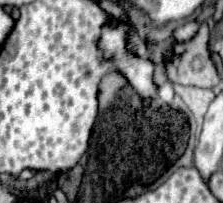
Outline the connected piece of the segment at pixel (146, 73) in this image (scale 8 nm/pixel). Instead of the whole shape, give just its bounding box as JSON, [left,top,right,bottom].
[97,19,157,99]

